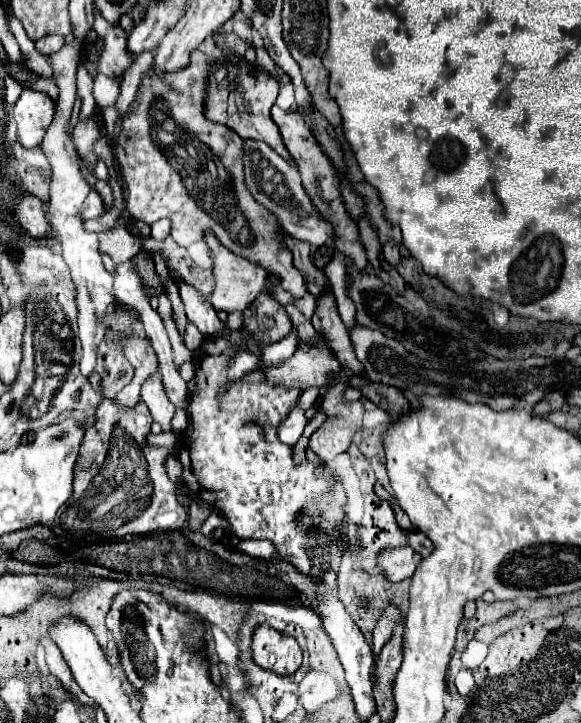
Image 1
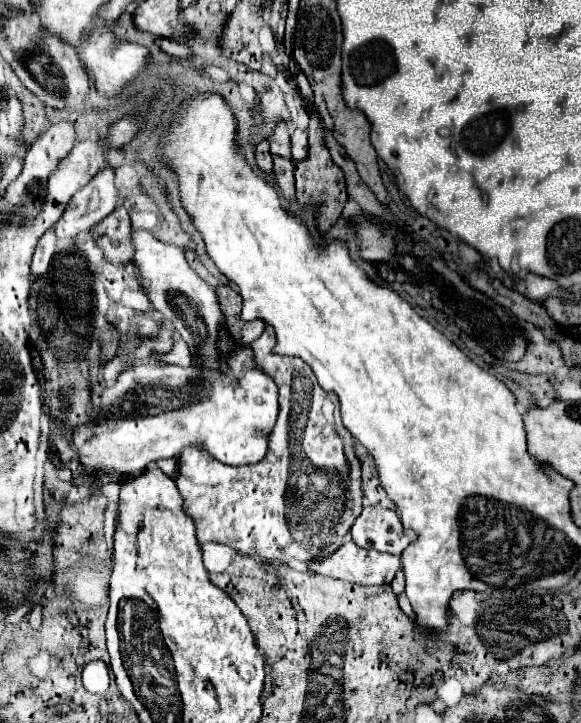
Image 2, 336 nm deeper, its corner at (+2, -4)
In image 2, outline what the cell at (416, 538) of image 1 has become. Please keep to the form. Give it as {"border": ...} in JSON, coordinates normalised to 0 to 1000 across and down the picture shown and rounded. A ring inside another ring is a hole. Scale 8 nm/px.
{"border":[[[628,700],[604,728],[604,739],[608,750],[621,758],[642,758],[680,769],[690,769],[701,752],[714,747],[714,739],[690,728],[683,708],[656,700]]]}

